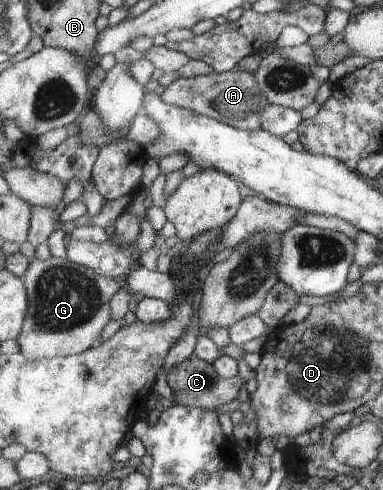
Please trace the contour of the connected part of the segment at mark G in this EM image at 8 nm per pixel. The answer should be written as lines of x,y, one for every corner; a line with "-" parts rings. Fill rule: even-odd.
33,258
23,277
30,306
24,328
18,336
19,352
30,360
74,356
100,345
104,330
112,320
112,298
122,288
119,279
106,278
66,258

